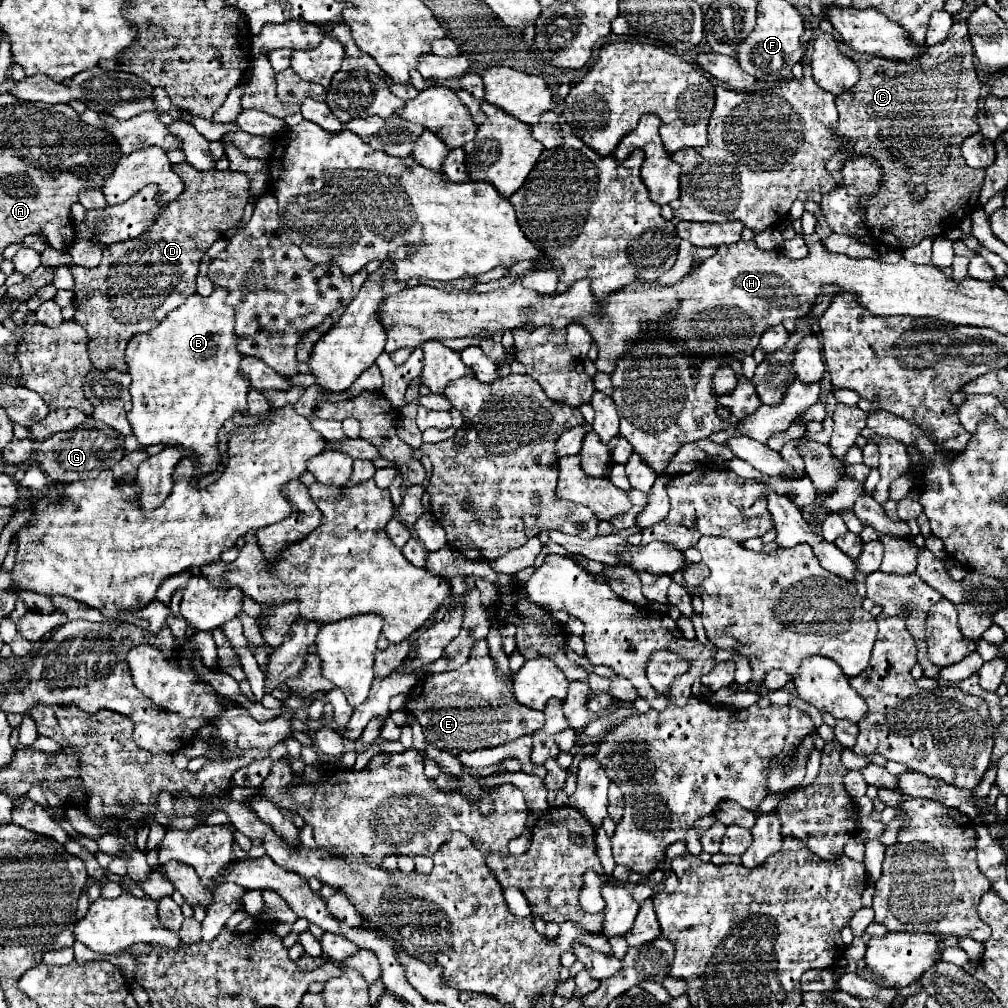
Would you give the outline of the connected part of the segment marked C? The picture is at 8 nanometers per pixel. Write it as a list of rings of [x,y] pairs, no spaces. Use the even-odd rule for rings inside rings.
[[[966,21],[954,23],[948,39],[942,45],[926,47],[926,51],[918,55],[918,59],[910,61],[878,59],[866,53],[856,53],[848,45],[840,43],[840,51],[848,53],[858,65],[860,81],[836,97],[840,117],[832,127],[832,133],[844,141],[844,149],[840,149],[838,155],[832,155],[832,159],[828,159],[826,169],[836,179],[836,183],[840,183],[840,167],[846,161],[846,153],[862,153],[878,159],[884,173],[884,185],[876,195],[862,201],[868,205],[866,223],[870,235],[892,251],[904,251],[908,247],[914,247],[926,237],[946,235],[978,207],[978,197],[984,183],[984,169],[968,167],[960,151],[962,141],[978,131],[976,105],[980,95],[980,79],[974,69],[972,43],[968,43],[966,29]],[[918,185],[928,187],[928,197],[922,203],[910,199],[912,189]]]

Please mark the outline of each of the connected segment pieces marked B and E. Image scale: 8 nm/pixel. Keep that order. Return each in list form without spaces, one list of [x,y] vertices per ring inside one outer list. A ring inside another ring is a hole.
[[[214,289],[210,297],[190,295],[184,305],[168,313],[168,317],[154,327],[150,333],[136,335],[130,339],[126,347],[126,363],[128,373],[132,377],[130,397],[132,409],[128,413],[128,421],[132,431],[140,443],[140,447],[150,445],[176,445],[186,449],[196,457],[196,467],[202,475],[214,471],[220,463],[218,453],[218,429],[236,413],[246,413],[246,395],[248,395],[248,379],[240,375],[240,359],[242,355],[236,351],[236,335],[234,335],[234,311],[226,305],[228,291]]]
[[[486,639],[472,645],[470,657],[460,669],[420,675],[416,687],[408,693],[406,711],[418,719],[428,743],[454,757],[462,751],[490,749],[510,743],[522,735],[530,735],[544,723],[542,711],[520,707],[520,703],[512,699],[510,683],[496,673]]]

